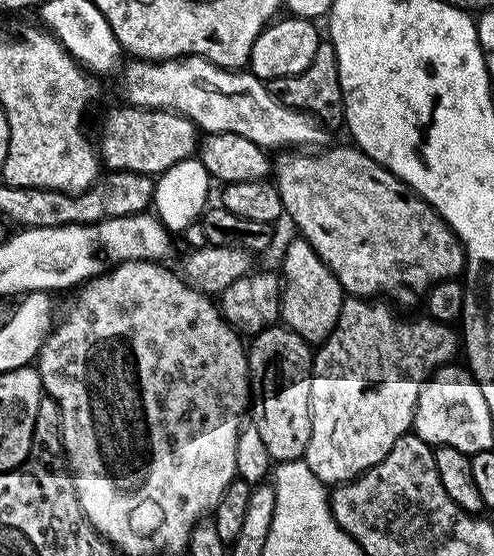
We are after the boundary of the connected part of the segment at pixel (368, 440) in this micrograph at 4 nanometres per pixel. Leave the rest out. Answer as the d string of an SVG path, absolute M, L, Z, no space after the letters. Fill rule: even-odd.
M348 296L341 307L337 327L314 354L311 366L311 434L302 460L307 462L309 471L313 471L313 475L328 487L360 477L393 451L393 443L397 443L397 439L401 439L401 435L408 433L415 424L415 408L423 382L436 369L452 364L456 360L455 352L460 352L461 337L452 326L430 319L402 321L394 311L390 304L379 299Z

